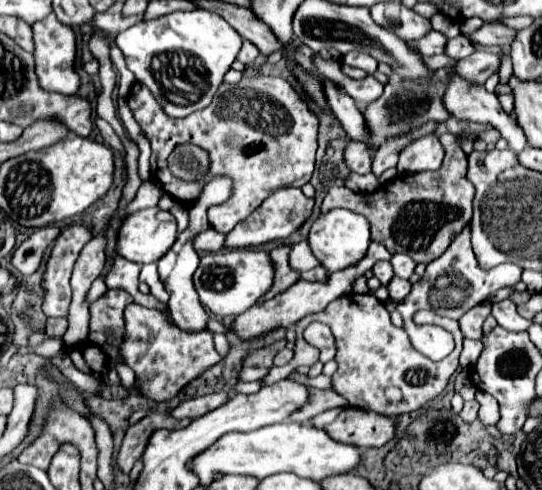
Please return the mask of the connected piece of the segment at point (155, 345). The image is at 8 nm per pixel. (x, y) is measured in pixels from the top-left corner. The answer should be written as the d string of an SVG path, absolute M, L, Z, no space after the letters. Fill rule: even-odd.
M129 304L125 308L125 334L127 338L119 344L121 354L135 374L149 376L149 382L143 382L143 390L139 392L157 402L171 400L185 384L221 360L213 348L211 332L197 332L191 336L169 324L159 310L149 310L141 304Z

